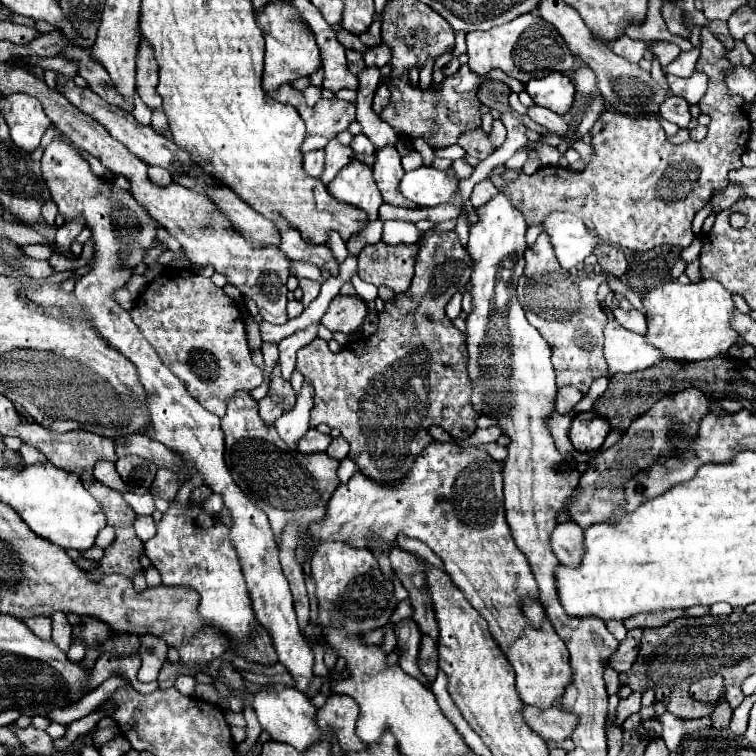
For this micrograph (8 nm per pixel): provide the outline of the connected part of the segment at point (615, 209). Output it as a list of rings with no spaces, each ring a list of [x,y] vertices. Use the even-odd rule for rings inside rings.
[[[703,27],[701,29],[701,57],[697,61],[697,71],[703,71],[709,77],[709,89],[705,97],[699,101],[701,113],[707,113],[711,117],[709,123],[709,133],[703,141],[685,141],[681,145],[671,145],[665,137],[663,127],[659,125],[657,119],[633,119],[627,115],[619,115],[613,111],[603,111],[599,121],[605,123],[605,127],[593,137],[593,157],[587,165],[585,171],[577,173],[571,169],[563,167],[541,167],[533,175],[521,173],[519,179],[515,181],[505,181],[501,179],[501,171],[505,169],[503,165],[493,169],[491,181],[503,185],[513,199],[513,206],[517,207],[528,225],[540,225],[543,219],[553,213],[553,211],[571,211],[587,221],[593,223],[593,227],[599,229],[599,235],[619,247],[627,249],[637,249],[637,251],[649,251],[657,245],[677,245],[677,247],[687,247],[693,241],[693,217],[699,209],[703,209],[709,201],[711,195],[717,189],[727,187],[727,173],[731,169],[741,167],[741,153],[747,149],[747,141],[751,135],[751,123],[749,117],[743,113],[743,99],[737,95],[729,95],[725,81],[723,81],[723,67],[731,65],[725,59],[725,47],[715,35]],[[741,135],[747,135],[747,141],[741,139]]]

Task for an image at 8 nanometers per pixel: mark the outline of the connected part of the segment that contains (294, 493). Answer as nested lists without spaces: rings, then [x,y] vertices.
[[[237,393],[231,397],[227,413],[221,419],[221,429],[225,433],[225,463],[233,481],[261,511],[265,511],[277,541],[289,523],[297,523],[299,535],[295,557],[303,565],[309,545],[315,541],[309,533],[309,525],[327,515],[327,503],[339,487],[339,461],[327,457],[327,453],[303,455],[287,447],[277,429],[267,427],[263,419],[259,419],[259,405],[249,393]]]

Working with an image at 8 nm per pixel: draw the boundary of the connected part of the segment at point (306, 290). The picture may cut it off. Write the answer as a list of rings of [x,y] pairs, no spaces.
[[[301,279],[299,281],[299,287],[303,289],[303,297],[301,297],[301,303],[307,307],[313,299],[317,299],[319,295],[319,283],[317,281],[311,281],[311,279]]]

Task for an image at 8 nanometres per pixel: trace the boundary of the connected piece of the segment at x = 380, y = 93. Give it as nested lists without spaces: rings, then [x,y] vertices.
[[[381,83],[375,91],[375,99],[373,99],[373,111],[377,117],[381,117],[381,111],[383,107],[387,107],[391,103],[391,91],[389,91],[389,85],[387,83]]]

